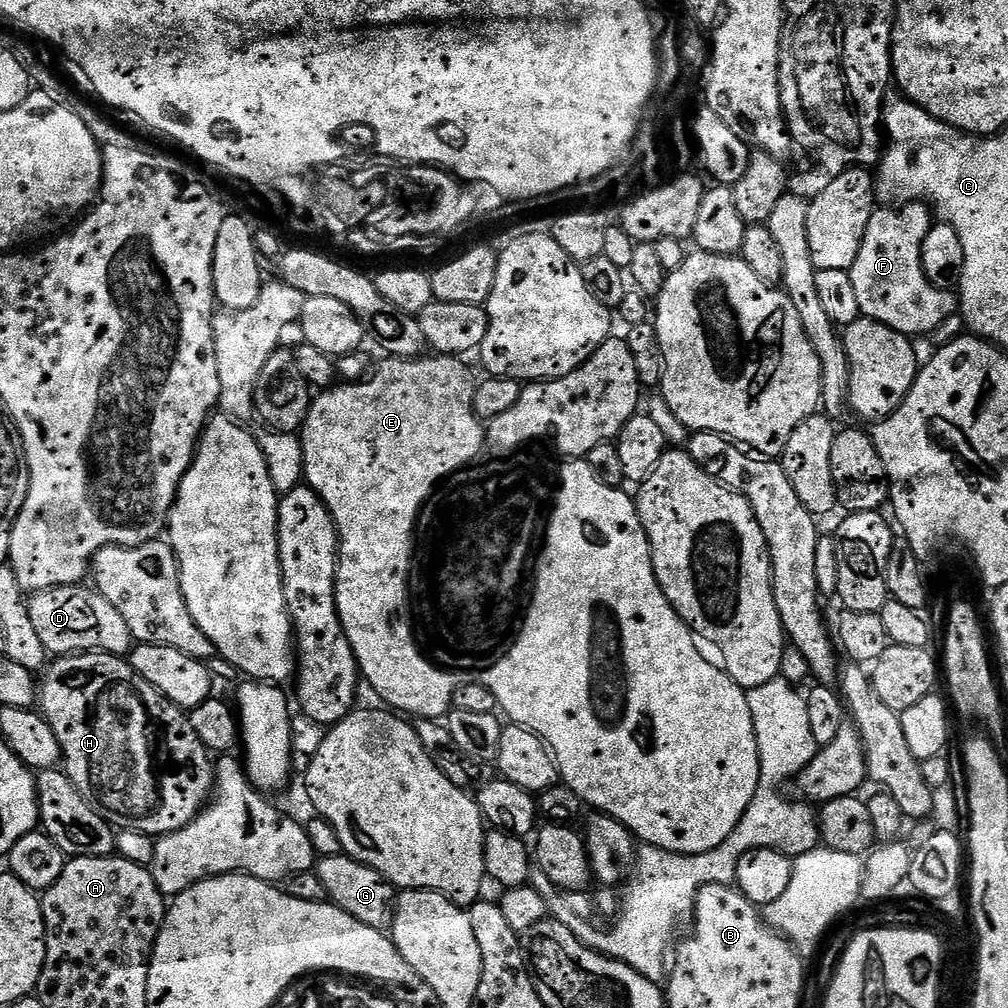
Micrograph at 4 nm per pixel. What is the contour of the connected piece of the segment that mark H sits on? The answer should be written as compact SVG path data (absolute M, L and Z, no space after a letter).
M77 652L70 656L53 659L47 665L43 676L38 684L38 708L44 719L48 721L49 726L54 730L54 734L60 743L63 771L67 772L68 777L72 779L72 785L84 795L84 799L109 824L120 830L132 828L135 832L142 832L147 836L159 838L182 830L195 816L199 816L204 811L214 795L216 786L216 769L213 757L205 744L198 738L198 734L194 732L189 713L185 709L179 708L177 704L170 703L160 691L154 686L150 686L150 682L146 682L146 678L139 676L125 657L112 656L109 652Z

